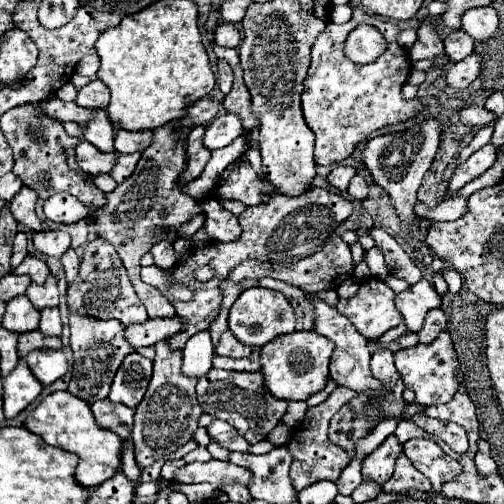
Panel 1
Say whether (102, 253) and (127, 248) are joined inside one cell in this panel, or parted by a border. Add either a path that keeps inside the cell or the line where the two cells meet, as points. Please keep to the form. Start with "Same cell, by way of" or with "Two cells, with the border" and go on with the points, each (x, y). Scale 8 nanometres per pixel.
Two cells, with the border (98, 237), (110, 243), (122, 259), (130, 282), (138, 298), (146, 307), (149, 318)

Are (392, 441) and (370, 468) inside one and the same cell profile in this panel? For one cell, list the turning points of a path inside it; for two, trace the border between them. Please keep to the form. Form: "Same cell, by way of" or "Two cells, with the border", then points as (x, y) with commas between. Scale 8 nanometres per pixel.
Same cell, by way of (379, 455)

